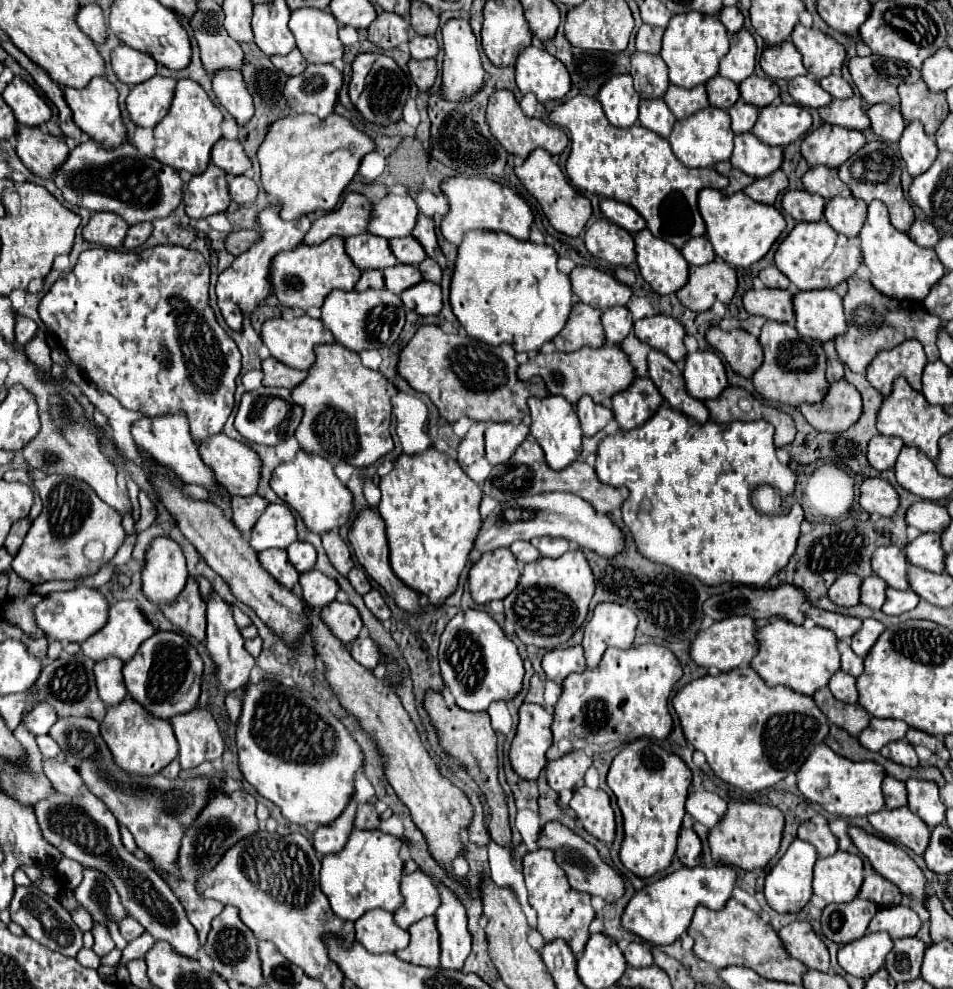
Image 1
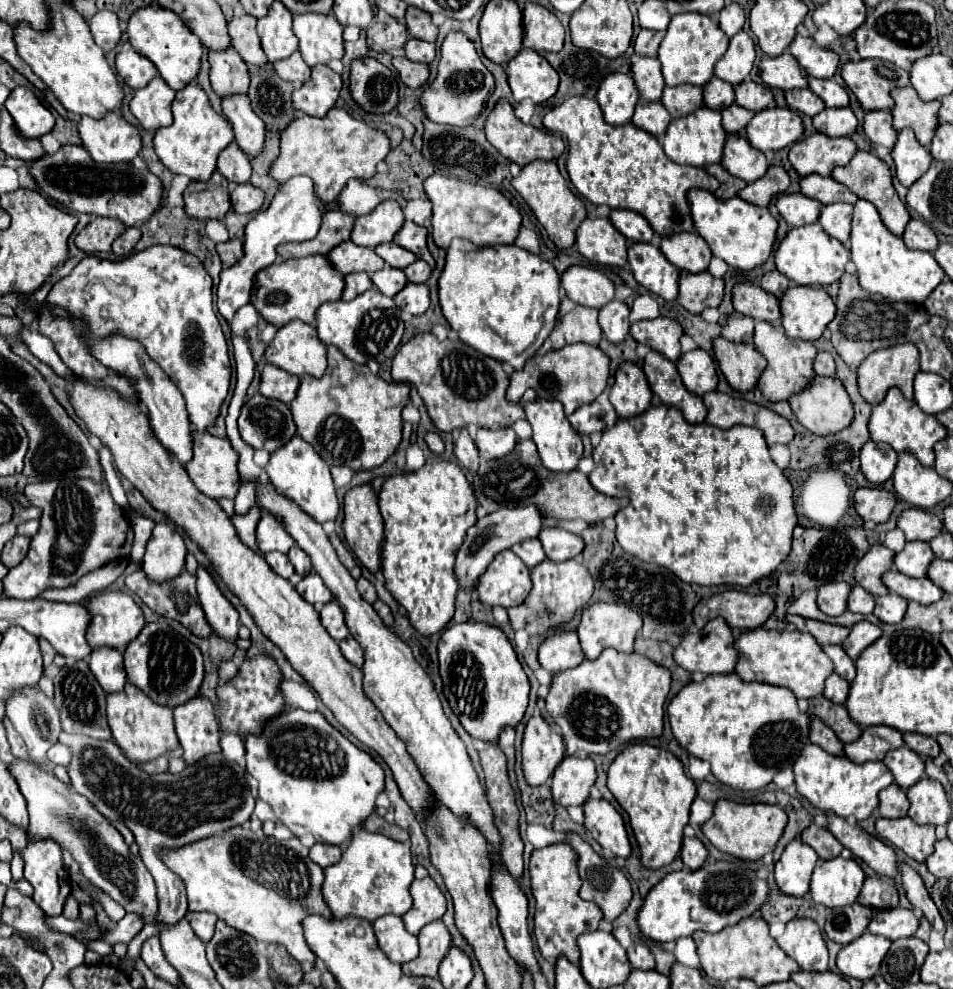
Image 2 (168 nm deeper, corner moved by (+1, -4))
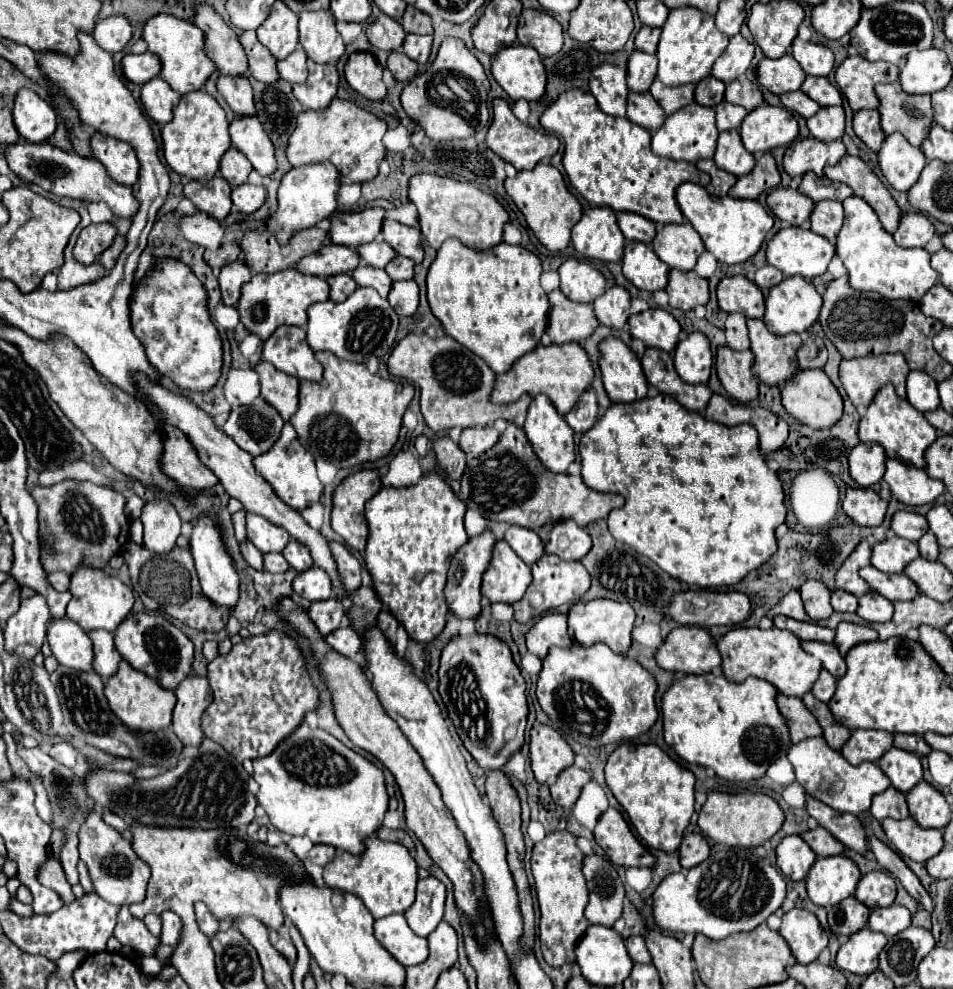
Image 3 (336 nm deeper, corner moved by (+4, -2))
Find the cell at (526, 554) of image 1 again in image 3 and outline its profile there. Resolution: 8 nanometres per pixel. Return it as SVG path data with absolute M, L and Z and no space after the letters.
M509 525L509 529L505 531L505 541L511 545L511 549L527 563L533 565L537 559L541 559L543 551L543 543L539 539L539 535L533 529L527 527L519 527L519 525Z

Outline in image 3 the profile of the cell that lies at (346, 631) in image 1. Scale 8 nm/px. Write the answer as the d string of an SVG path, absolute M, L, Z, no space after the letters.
M331 597L327 601L311 603L309 615L311 615L311 621L317 625L317 629L321 631L321 635L329 635L337 627L341 627L345 617L345 607L341 601Z

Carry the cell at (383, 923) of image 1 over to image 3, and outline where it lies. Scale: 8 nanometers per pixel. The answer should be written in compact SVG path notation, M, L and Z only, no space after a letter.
M403 915L375 919L375 937L405 967L419 965L429 955L427 939L415 935Z

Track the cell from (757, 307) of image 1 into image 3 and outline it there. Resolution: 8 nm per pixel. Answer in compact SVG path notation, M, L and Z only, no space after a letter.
M743 275L725 277L717 287L719 307L727 313L743 313L745 317L761 319L765 315L763 291Z

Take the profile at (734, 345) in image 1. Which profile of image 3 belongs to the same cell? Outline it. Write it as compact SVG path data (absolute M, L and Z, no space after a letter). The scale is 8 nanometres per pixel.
M729 347L717 349L717 375L729 397L733 397L739 403L749 403L757 397L759 379L753 375L751 367L755 363L753 353L747 351L735 351Z

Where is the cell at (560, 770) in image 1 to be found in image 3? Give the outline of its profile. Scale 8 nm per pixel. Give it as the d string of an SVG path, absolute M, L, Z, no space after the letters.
M577 765L563 769L557 781L551 785L551 797L563 809L571 809L581 795L583 785L589 781L589 773Z

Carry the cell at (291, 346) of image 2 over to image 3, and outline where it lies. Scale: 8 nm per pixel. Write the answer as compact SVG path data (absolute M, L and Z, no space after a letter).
M277 327L277 331L265 341L261 359L273 363L277 369L301 381L321 381L323 375L323 367L315 359L315 353L311 351L305 339L305 331L301 327Z

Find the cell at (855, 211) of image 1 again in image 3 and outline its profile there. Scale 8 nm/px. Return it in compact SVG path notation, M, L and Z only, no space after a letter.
M819 201L813 207L811 229L817 235L827 237L833 245L837 243L837 233L843 225L843 205L839 201Z

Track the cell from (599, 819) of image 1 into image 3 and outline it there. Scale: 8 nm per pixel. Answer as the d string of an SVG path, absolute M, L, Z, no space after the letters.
M613 807L601 813L593 835L597 845L615 865L651 867L655 863L655 857L633 837L623 815Z

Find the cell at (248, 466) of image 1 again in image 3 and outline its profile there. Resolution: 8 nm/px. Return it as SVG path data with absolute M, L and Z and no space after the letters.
M173 425L163 427L165 437L165 455L161 457L161 467L165 475L175 479L179 485L189 489L211 489L219 483L209 467L197 459L197 449L189 437Z

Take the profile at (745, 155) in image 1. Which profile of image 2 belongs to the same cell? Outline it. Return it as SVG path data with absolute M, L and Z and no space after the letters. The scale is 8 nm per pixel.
M744 131L742 133L732 133L732 135L726 137L722 165L724 165L724 169L728 169L728 173L744 179L746 183L764 177L764 173L770 167L764 153L756 151L748 143Z

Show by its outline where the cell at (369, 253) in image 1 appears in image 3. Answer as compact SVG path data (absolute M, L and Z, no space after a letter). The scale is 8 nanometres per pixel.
M327 243L325 247L321 247L321 251L301 259L301 263L297 263L297 269L301 269L307 275L331 277L337 273L351 273L357 265L359 253L355 249Z

